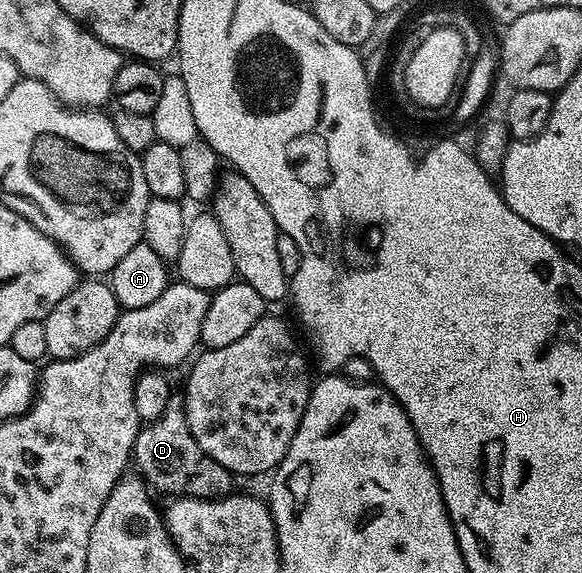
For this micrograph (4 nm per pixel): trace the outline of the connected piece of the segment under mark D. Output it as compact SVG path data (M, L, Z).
M180 399L169 401L167 410L157 420L150 420L137 433L133 443L132 463L150 489L166 492L169 498L214 501L225 498L234 491L234 473L228 472L215 458L199 450L199 442L187 426L185 410Z

